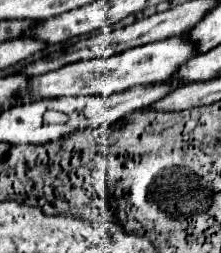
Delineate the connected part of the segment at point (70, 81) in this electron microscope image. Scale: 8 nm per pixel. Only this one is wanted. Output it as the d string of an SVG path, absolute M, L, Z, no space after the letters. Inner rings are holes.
M182 32L182 34L170 36L166 40L128 48L120 54L110 56L110 58L82 60L82 62L62 66L54 72L36 76L36 78L32 78L28 96L20 98L16 104L26 104L26 102L42 100L42 98L58 98L58 96L88 96L88 94L104 94L106 96L106 94L128 90L138 84L152 84L152 82L168 80L170 76L174 76L174 72L180 70L182 64L186 64L190 58L194 58L198 54L200 52L198 52L196 44L190 42L186 32ZM50 76L54 76L54 80Z

